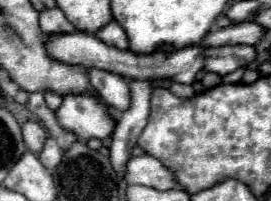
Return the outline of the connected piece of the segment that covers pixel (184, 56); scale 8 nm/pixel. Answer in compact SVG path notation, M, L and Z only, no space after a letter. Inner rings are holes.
M73 32L73 34L53 34L49 44L47 44L49 54L65 64L77 64L83 68L101 68L109 70L115 74L125 76L127 80L131 78L141 78L141 80L155 80L155 78L171 78L173 82L181 84L193 84L197 78L197 72L201 68L215 72L219 76L227 76L235 72L241 66L247 66L255 58L255 48L247 44L237 44L237 46L219 46L219 48L203 48L203 46L187 46L183 50L165 54L165 52L155 52L149 56L139 56L133 54L131 50L117 50L113 46L107 46L101 42L95 34L85 34L85 32Z

